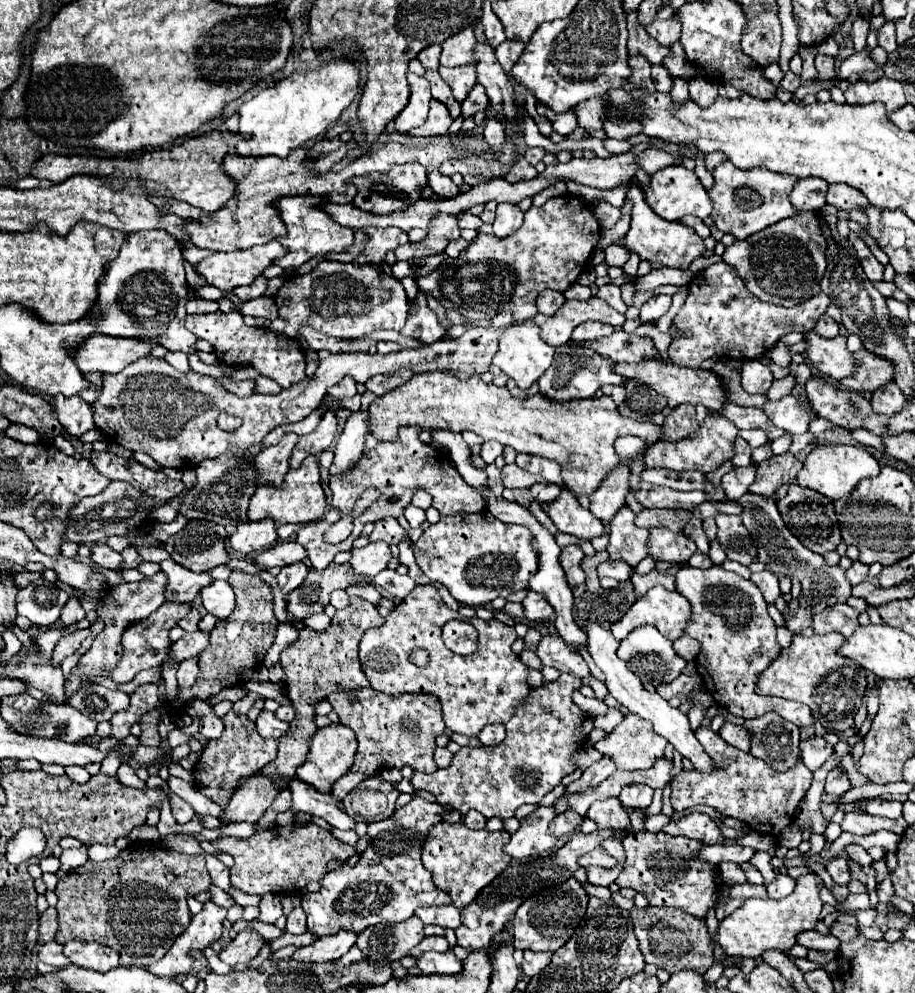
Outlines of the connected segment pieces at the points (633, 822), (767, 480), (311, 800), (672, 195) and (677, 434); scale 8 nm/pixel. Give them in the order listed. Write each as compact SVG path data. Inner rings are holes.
M634 809L630 811L630 833L644 833L646 827L644 827L644 819L648 815L644 813L644 809Z
M792 453L774 455L758 465L756 481L750 485L748 491L764 497L772 497L778 487L782 487L784 483L792 483L800 469L802 469L802 461L796 459Z
M294 777L288 787L292 791L292 807L277 816L278 821L275 825L286 826L293 823L294 813L302 811L302 813L326 819L336 829L354 827L354 821L346 815L346 811L342 809L342 803L336 801L330 793L318 793L316 789L310 789L310 785L306 785L304 781L298 781L298 777Z
M672 165L670 169L660 169L660 173L654 173L654 177L650 177L650 183L646 187L640 185L640 189L648 205L654 209L654 213L664 217L666 221L680 221L686 215L696 215L700 219L706 219L712 211L712 201L704 191L702 183L694 175L694 171L686 169L684 165Z
M678 405L678 409L672 409L662 423L662 437L670 441L678 441L688 433L696 431L698 427L696 413L698 413L698 419L704 419L708 409L704 405L698 405L696 411L694 411L694 405Z

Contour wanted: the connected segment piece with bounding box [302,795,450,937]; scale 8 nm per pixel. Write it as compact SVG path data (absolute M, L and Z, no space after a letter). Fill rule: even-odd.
M414 797L402 809L396 809L386 821L376 821L368 825L368 849L360 855L356 865L342 865L334 871L328 871L324 879L320 879L318 893L302 895L302 909L308 917L308 931L314 935L334 935L340 929L362 933L368 925L376 925L382 921L398 923L406 921L414 915L416 907L430 905L448 905L450 895L440 891L430 873L424 869L420 861L422 845L430 835L430 829L442 823L442 815L446 809L438 803L430 803L422 797ZM366 883L382 883L388 887L388 895L378 893L360 893L360 887Z

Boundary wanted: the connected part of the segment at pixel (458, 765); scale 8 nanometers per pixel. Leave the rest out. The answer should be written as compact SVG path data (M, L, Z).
M560 675L558 681L550 681L538 689L532 689L528 697L528 705L516 709L514 717L506 723L506 739L496 747L462 747L452 759L452 765L446 769L438 769L434 777L440 783L440 795L446 797L446 805L460 807L460 813L468 813L470 809L480 811L484 817L514 817L514 811L524 803L538 803L546 793L550 793L566 775L570 775L576 765L572 761L572 753L578 749L578 741L584 741L586 727L592 731L592 717L586 717L580 707L572 701L572 693L582 687L582 679L574 675Z

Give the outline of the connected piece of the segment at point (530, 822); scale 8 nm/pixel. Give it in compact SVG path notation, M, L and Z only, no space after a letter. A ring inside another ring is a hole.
M540 807L520 821L516 833L512 833L510 843L504 847L514 859L524 859L554 849L558 837L550 833L550 823L556 817L552 807Z

